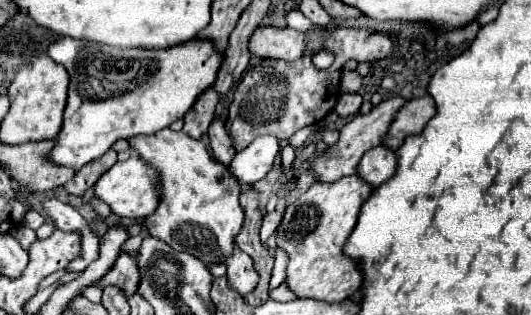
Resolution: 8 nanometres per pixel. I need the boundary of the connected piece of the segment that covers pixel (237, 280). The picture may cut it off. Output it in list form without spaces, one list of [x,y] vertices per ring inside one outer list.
[[[237,244],[233,254],[225,258],[225,266],[227,266],[227,280],[231,288],[235,288],[241,296],[249,294],[257,286],[259,276],[253,268],[253,260]]]

